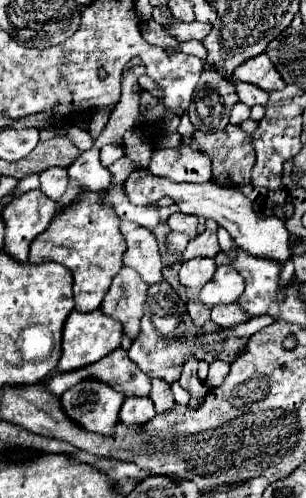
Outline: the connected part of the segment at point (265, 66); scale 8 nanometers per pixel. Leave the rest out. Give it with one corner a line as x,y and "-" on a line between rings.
259,54
259,58
253,58
251,62
239,66
239,70
235,70
235,78
239,82
255,84
257,88
261,88
265,92
285,88
285,82
283,82
281,74
275,70
275,66
267,58
267,54

